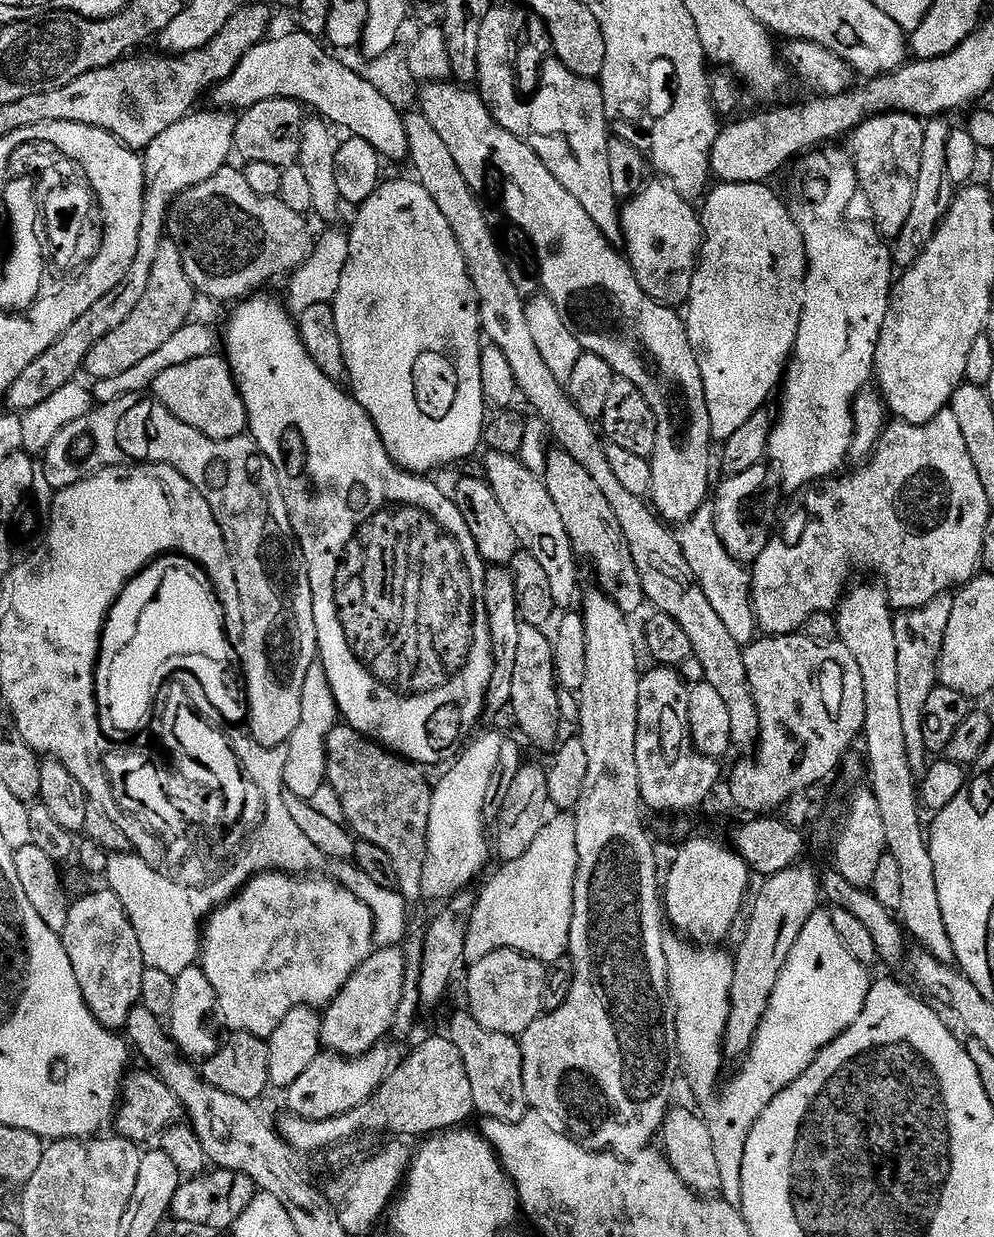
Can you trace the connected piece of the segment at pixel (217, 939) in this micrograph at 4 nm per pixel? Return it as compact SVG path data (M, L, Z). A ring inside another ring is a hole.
M263 872L254 876L232 899L219 905L207 917L202 928L202 967L210 986L214 986L216 1006L219 1015L224 1015L224 1024L233 1033L245 1032L251 1036L269 1038L272 1036L279 1023L295 1008L312 1008L315 1010L327 1009L332 999L346 986L346 982L362 966L362 962L373 959L374 956L374 918L366 907L366 902L358 902L350 890L341 886L339 880L329 878L324 874L289 874L287 872Z

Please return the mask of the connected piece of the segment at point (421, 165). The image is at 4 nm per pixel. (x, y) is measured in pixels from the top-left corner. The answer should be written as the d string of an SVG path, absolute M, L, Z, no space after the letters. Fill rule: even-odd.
M408 112L404 116L404 122L406 138L409 140L407 159L412 162L412 168L416 171L415 179L426 190L426 194L434 198L434 203L438 205L438 210L442 210L446 222L450 222L450 230L454 230L454 238L458 238L458 246L466 258L468 273L474 282L474 290L480 303L480 326L487 343L506 354L519 395L528 399L529 406L536 411L533 413L543 421L555 443L557 440L560 443L557 445L563 451L569 452L574 462L578 462L578 466L582 466L586 474L594 478L598 490L602 490L606 502L610 502L610 510L614 510L614 518L618 518L618 526L622 526L622 534L626 534L630 558L634 558L634 566L638 566L638 578L642 578L645 601L649 605L653 604L651 607L655 611L665 612L667 616L674 618L674 622L678 622L682 630L686 630L686 635L690 637L692 654L698 658L698 662L702 662L704 683L714 686L714 690L718 690L718 695L726 702L733 745L737 749L751 749L760 735L760 723L758 706L754 702L754 694L748 681L744 648L734 641L726 630L725 623L718 618L717 611L710 606L698 578L687 565L682 546L677 540L677 533L656 515L646 503L645 497L630 494L630 490L624 489L622 482L618 482L614 470L610 470L610 462L605 452L606 444L598 435L597 425L586 419L582 410L578 410L578 406L574 406L565 385L554 378L550 366L546 366L526 322L525 297L518 294L510 280L508 260L500 253L500 244L492 233L492 224L488 221L479 198L476 197L479 196L477 189L470 187L466 178L462 178L462 170L458 170L454 154L450 154L446 142L442 142L438 130L430 126L423 112Z

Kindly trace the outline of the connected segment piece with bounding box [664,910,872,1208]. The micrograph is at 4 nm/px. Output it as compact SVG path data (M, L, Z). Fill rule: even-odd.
M824 910L817 911L816 915L810 918L810 922L802 926L802 934L798 934L798 942L794 942L794 950L790 950L790 956L772 991L768 1012L759 1024L751 1050L741 1063L743 1066L738 1076L727 1086L721 1098L715 1101L713 1094L722 1070L722 1062L724 1063L724 1032L728 1022L728 999L732 993L736 961L731 951L723 952L720 946L697 946L676 934L665 935L664 949L668 967L668 990L672 993L676 1013L678 1064L680 1070L683 1070L683 1079L689 1082L708 1122L714 1158L717 1159L718 1171L721 1173L720 1198L728 1205L740 1208L742 1160L745 1157L746 1140L754 1122L777 1094L786 1086L792 1085L811 1066L814 1058L826 1045L857 1020L865 1008L872 977L866 973L869 971L866 971L865 965L859 964L846 950L846 946L842 946L842 938L838 938L838 930L834 930L831 915Z

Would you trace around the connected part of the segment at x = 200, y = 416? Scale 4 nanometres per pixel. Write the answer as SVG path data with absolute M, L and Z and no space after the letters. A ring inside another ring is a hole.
M211 354L171 366L170 370L158 374L150 392L159 404L174 414L174 418L186 422L186 426L194 426L194 430L206 434L206 438L229 440L248 432L246 406L242 402L232 367L223 355Z

